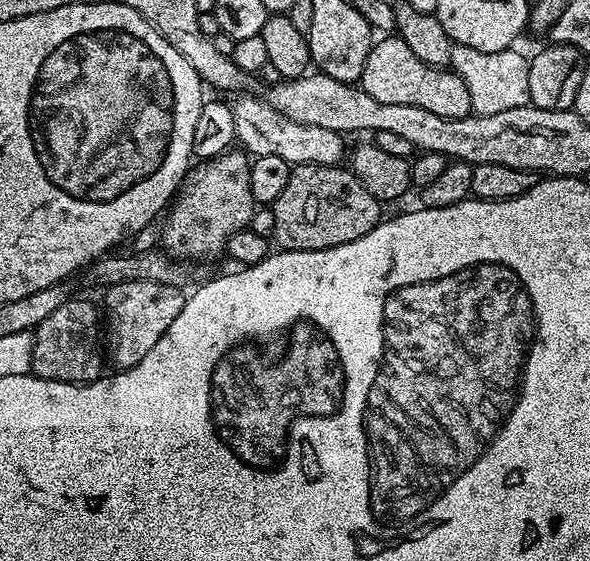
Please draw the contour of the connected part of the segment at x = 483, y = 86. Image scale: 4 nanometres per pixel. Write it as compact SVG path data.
M455 45L452 47L452 59L449 68L464 79L468 87L471 110L477 116L500 115L500 111L512 111L512 107L524 107L530 104L528 91L528 71L530 63L527 54L517 53L511 47L504 51L476 51L476 47Z

